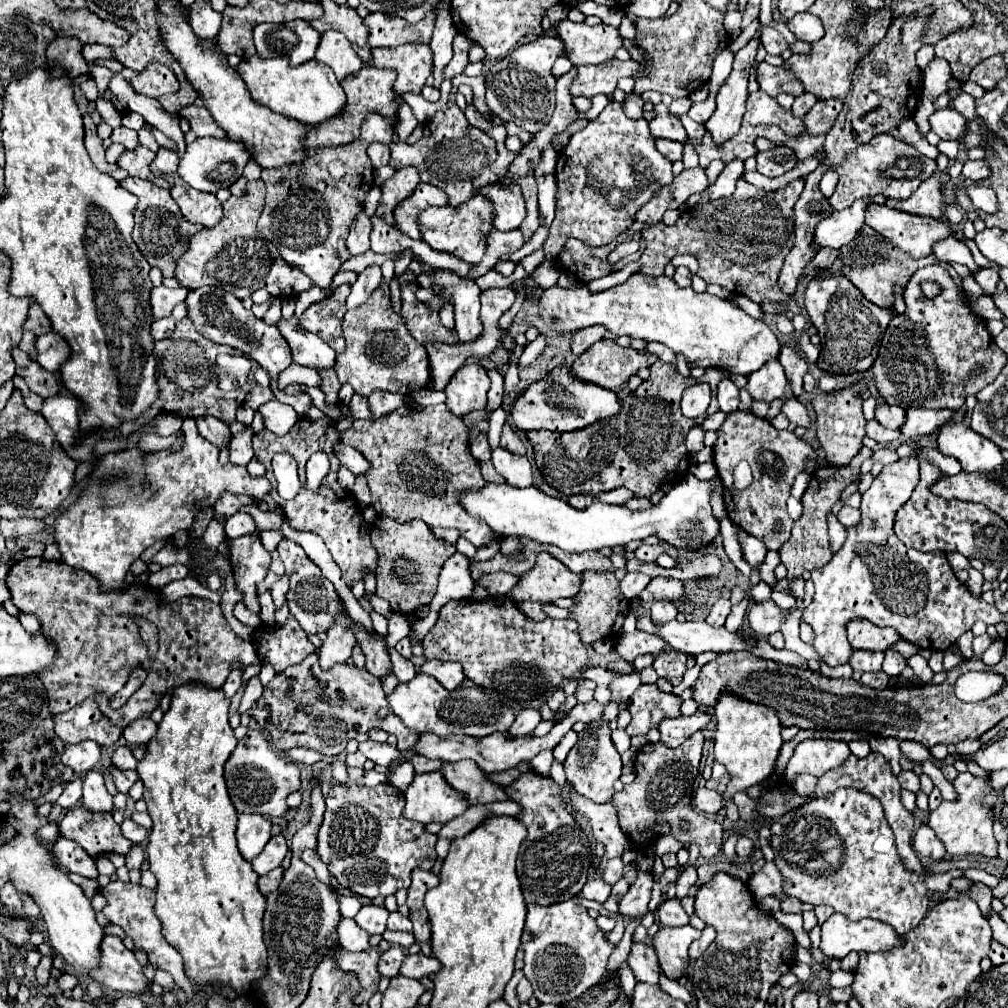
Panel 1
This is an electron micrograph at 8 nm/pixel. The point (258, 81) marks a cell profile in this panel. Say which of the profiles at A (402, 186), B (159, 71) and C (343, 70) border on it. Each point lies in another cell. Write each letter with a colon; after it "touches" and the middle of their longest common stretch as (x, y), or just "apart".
A: apart
B: apart
C: touches (328, 67)

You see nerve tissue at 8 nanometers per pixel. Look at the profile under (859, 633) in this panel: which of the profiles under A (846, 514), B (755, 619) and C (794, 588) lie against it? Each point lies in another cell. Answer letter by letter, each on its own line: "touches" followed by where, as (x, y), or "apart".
A: apart
B: apart
C: apart

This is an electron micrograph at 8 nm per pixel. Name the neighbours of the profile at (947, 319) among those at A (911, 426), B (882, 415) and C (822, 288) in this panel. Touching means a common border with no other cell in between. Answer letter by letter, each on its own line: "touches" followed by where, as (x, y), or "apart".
A: touches (931, 408)
B: touches (894, 404)
C: touches (881, 339)

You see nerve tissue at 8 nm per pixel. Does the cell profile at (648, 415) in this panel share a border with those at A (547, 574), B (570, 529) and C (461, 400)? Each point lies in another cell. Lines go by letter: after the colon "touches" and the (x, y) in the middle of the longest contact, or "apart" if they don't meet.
A: apart
B: touches (680, 479)
C: apart

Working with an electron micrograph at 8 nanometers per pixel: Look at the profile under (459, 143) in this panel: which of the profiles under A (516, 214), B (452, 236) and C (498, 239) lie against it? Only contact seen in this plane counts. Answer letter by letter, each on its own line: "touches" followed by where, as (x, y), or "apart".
A: touches (488, 185)
B: touches (464, 202)
C: apart

